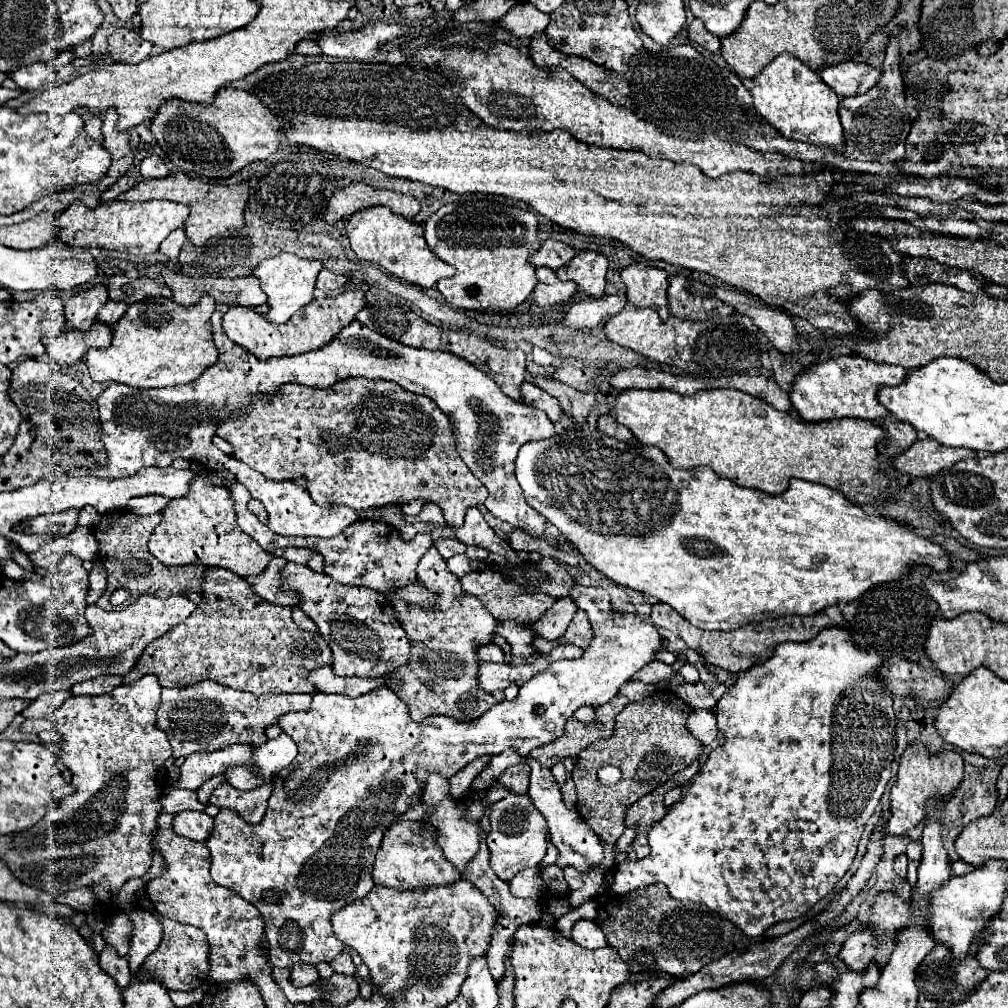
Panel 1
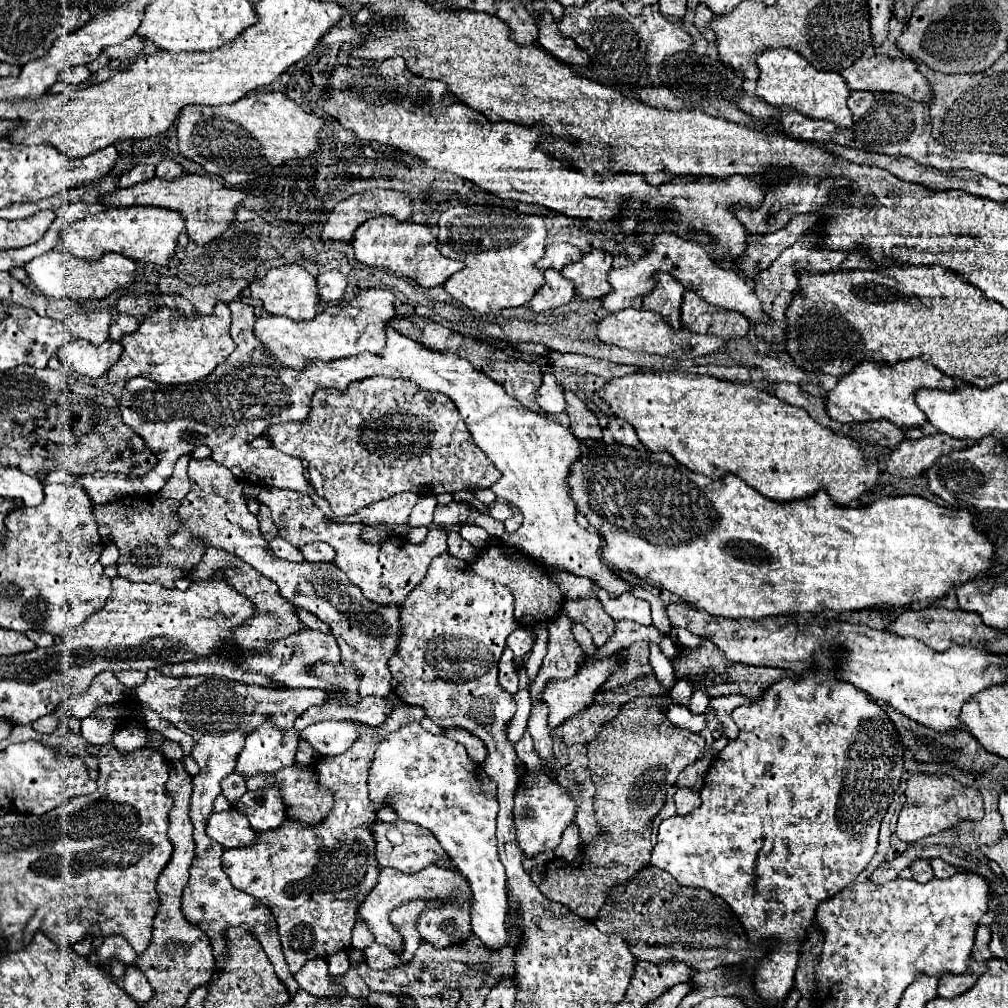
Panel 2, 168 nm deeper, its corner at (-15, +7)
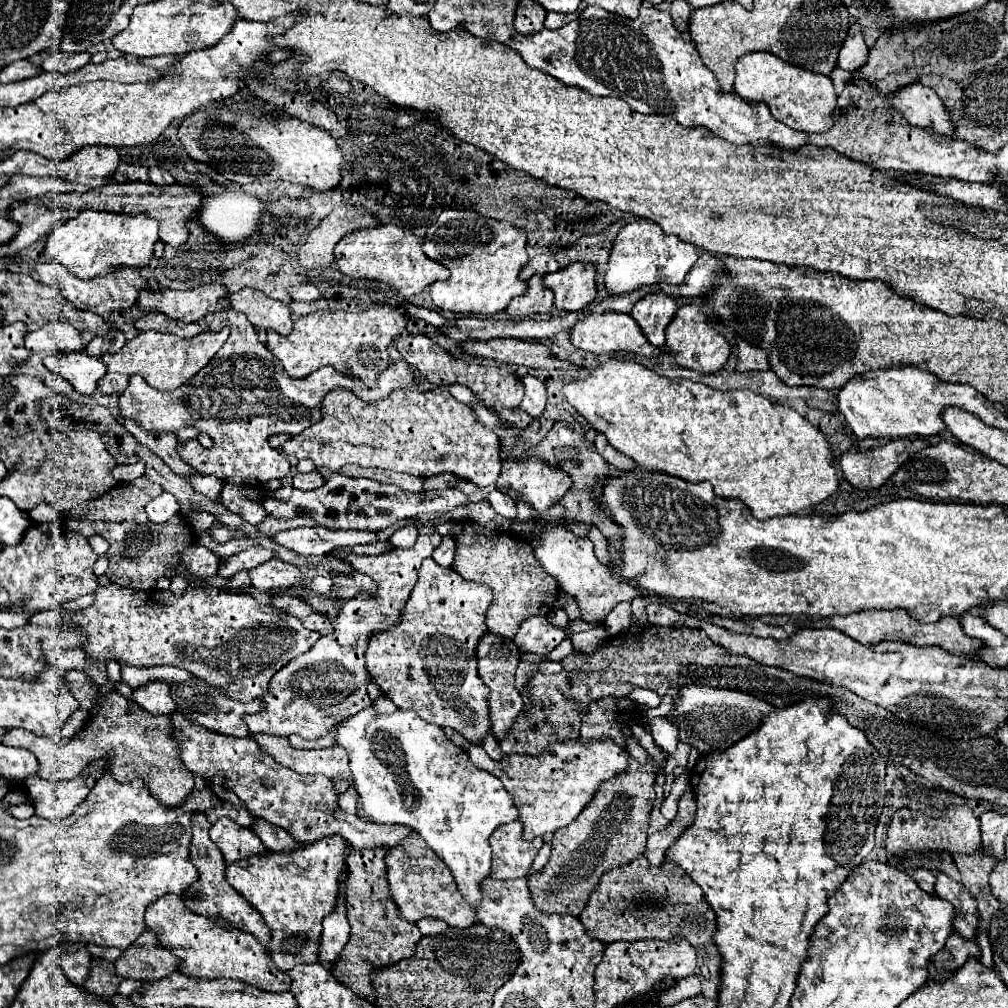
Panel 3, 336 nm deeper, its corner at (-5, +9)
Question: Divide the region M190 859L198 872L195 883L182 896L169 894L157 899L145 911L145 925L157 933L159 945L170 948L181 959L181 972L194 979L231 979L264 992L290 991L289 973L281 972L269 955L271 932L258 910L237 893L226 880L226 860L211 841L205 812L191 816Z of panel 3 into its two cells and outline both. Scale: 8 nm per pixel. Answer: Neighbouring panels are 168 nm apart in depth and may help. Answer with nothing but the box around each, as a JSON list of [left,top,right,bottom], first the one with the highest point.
[[182,812,272,948],[145,894,290,992]]

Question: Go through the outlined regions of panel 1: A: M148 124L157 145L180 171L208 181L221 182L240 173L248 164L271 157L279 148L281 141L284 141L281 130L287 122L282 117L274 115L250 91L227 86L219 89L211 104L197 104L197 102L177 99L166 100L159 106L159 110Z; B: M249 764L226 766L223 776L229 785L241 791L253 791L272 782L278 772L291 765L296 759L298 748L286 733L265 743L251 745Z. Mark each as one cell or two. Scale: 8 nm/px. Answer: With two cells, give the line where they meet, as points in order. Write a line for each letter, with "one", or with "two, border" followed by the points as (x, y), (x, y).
A: one
B: one

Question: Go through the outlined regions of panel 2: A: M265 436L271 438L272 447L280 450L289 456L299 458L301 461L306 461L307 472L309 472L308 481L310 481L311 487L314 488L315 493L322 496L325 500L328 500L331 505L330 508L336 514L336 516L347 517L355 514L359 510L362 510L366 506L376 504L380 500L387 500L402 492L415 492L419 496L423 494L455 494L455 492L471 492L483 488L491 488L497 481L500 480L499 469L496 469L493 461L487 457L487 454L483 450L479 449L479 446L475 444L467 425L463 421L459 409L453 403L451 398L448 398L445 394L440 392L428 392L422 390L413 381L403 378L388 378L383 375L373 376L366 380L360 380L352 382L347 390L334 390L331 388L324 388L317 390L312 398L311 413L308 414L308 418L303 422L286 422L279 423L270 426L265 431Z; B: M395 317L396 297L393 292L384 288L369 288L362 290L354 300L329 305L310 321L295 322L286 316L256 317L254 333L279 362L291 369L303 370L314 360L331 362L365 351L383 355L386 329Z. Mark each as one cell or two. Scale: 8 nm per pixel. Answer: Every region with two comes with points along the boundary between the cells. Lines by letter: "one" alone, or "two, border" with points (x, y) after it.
A: one
B: one

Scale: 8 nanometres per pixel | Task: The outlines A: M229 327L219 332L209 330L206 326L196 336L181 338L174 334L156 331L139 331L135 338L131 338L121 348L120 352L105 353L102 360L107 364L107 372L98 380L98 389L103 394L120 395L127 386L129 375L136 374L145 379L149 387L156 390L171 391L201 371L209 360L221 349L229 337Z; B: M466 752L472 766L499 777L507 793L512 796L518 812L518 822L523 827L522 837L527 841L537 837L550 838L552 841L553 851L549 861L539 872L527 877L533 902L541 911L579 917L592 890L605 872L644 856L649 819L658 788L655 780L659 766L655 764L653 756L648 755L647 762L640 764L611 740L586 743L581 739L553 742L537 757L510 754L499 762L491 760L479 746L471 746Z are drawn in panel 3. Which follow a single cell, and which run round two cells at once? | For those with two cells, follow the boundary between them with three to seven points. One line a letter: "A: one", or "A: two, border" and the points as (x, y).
A: one
B: two, border (628, 754), (626, 767), (606, 779), (581, 811), (571, 821), (557, 829), (550, 838)

